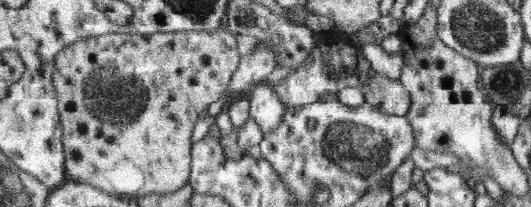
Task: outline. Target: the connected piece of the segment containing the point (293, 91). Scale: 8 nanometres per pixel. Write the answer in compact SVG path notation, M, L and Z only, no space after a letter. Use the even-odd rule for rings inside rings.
M344 32L315 34L316 45L312 55L297 67L294 67L285 80L274 86L280 100L290 108L315 104L324 100L331 93L338 94L343 88L360 88L366 101L388 115L404 116L411 111L411 93L402 84L401 80L392 81L372 70L372 64L364 59L364 51L355 46L352 35Z

